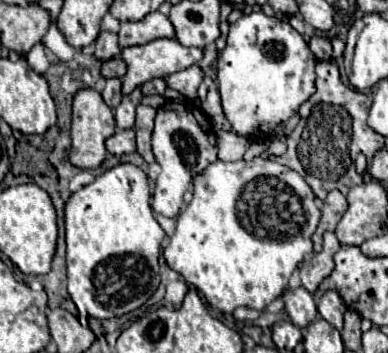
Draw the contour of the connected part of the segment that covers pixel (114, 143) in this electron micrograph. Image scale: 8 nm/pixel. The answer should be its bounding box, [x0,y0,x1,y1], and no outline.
[107,130,135,156]

